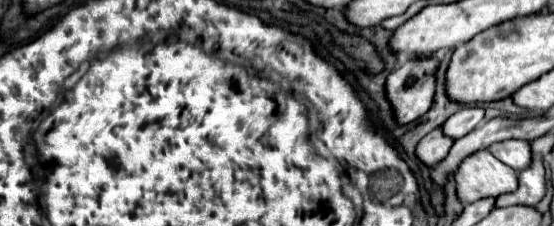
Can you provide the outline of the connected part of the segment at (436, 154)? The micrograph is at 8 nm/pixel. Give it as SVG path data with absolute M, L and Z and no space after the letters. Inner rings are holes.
M436 127L434 131L430 131L430 133L418 143L416 155L418 155L418 159L420 159L422 163L426 163L426 165L436 165L436 163L440 163L440 161L448 155L448 151L450 151L452 145L454 145L454 139L446 137L446 135L442 133L442 127Z

